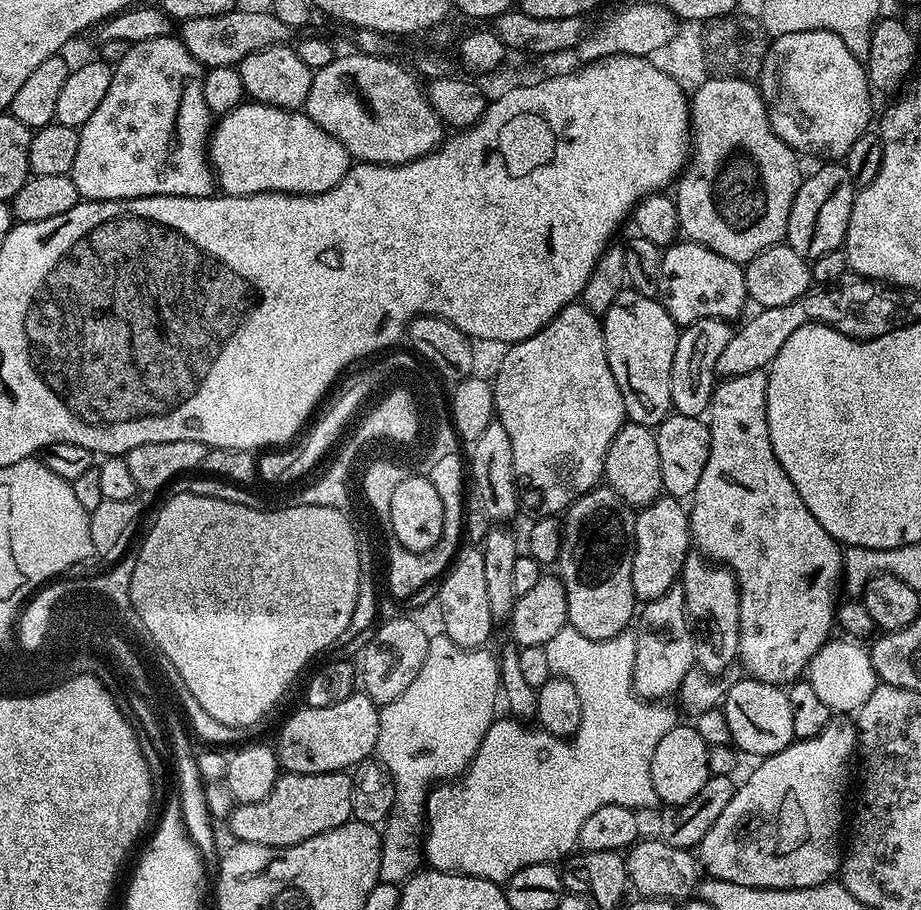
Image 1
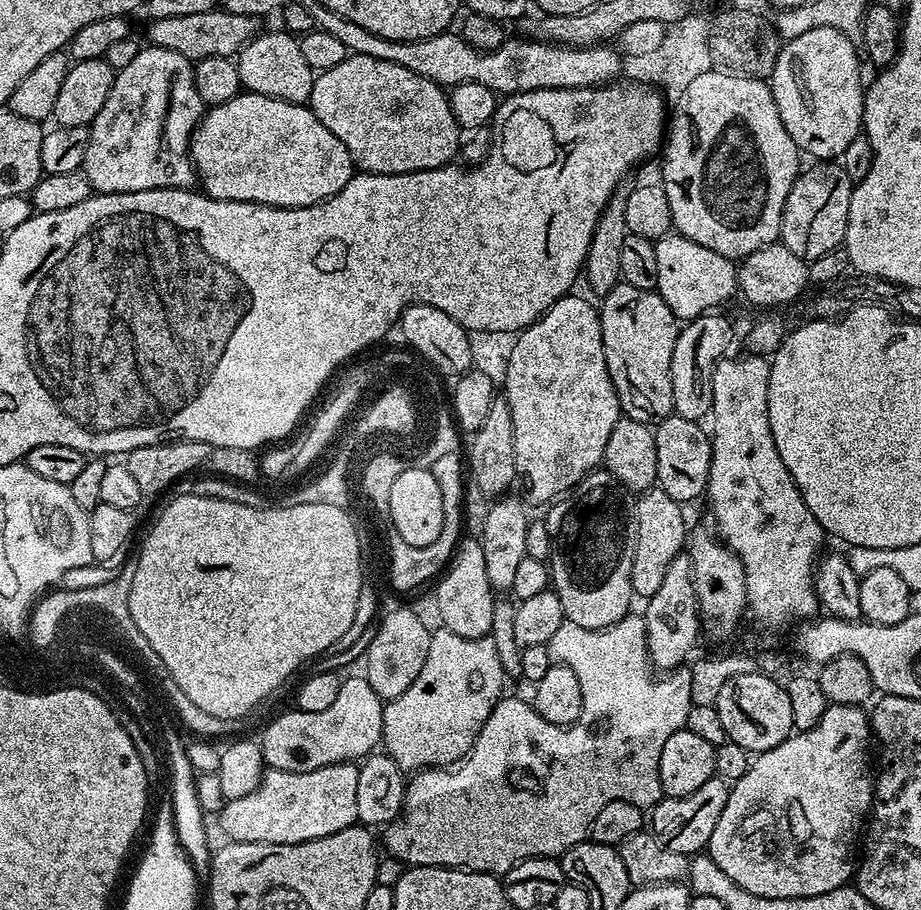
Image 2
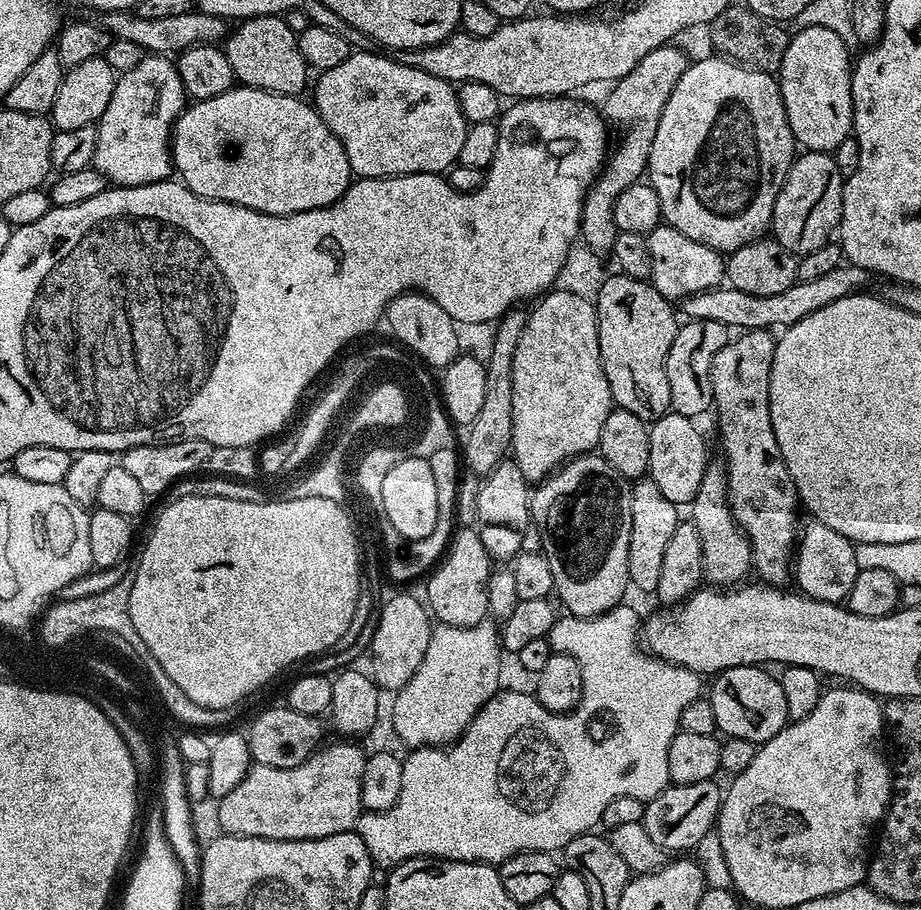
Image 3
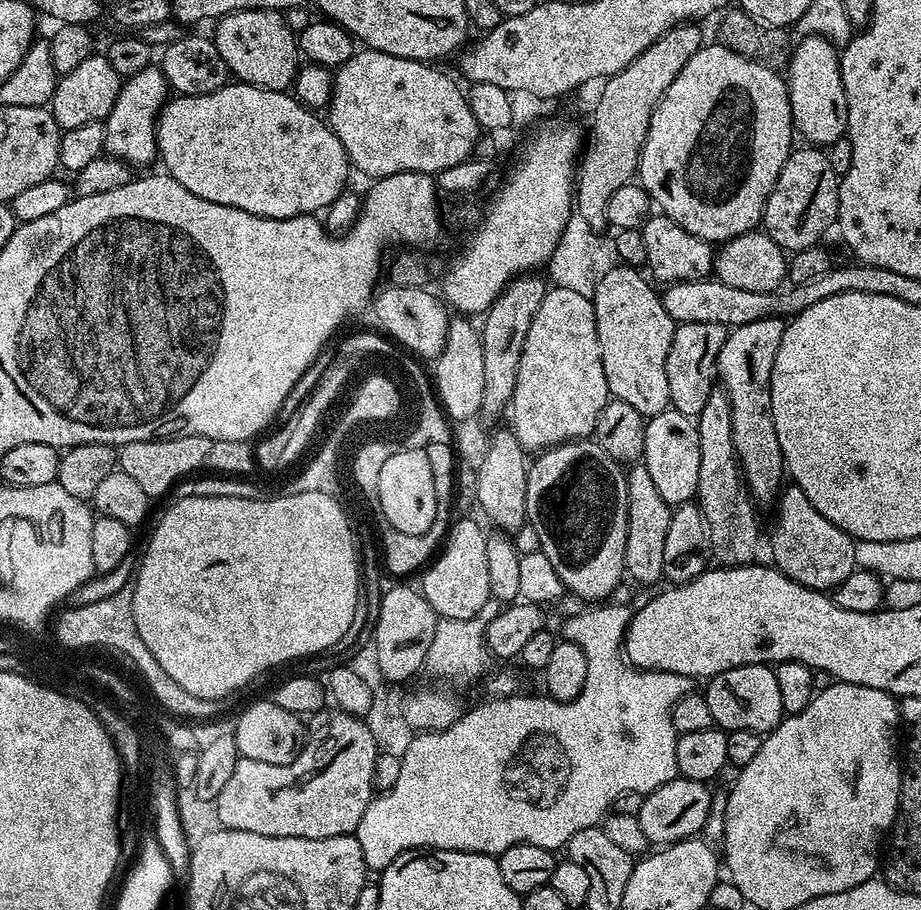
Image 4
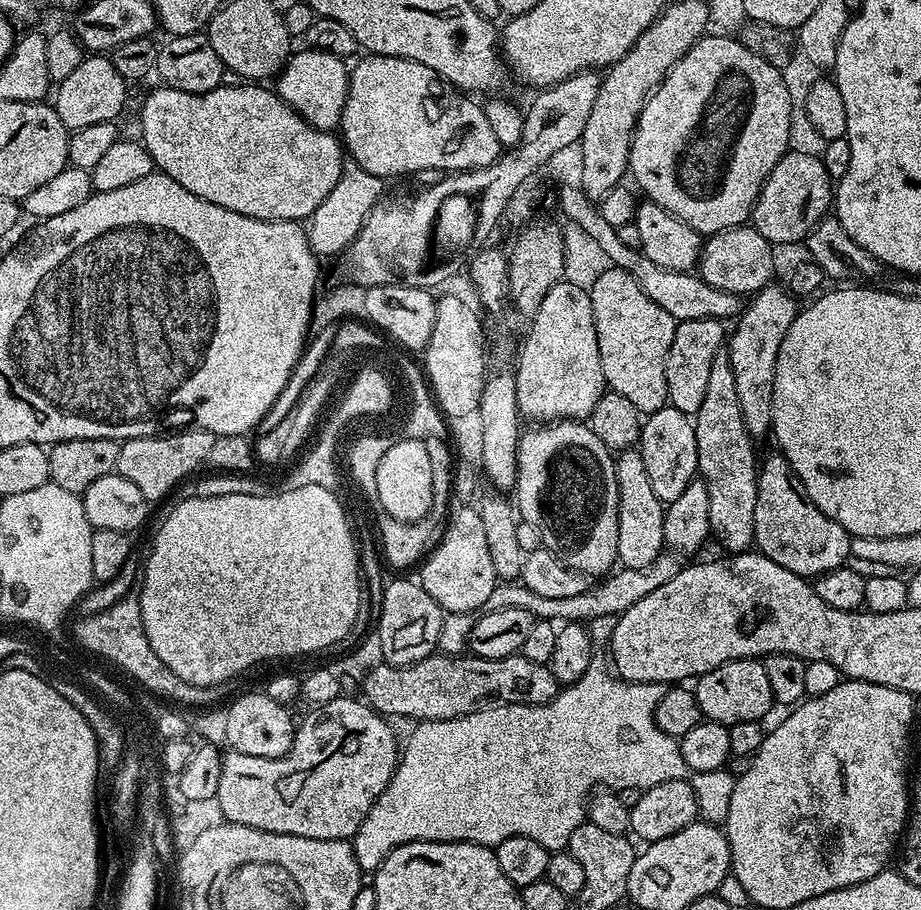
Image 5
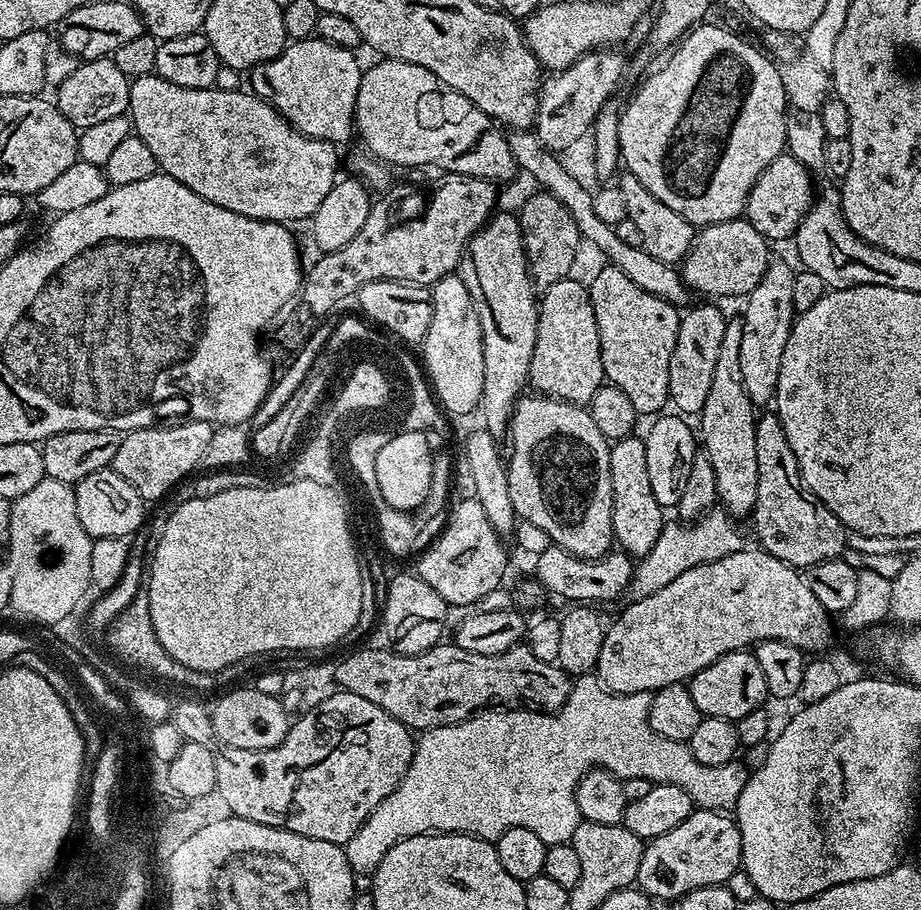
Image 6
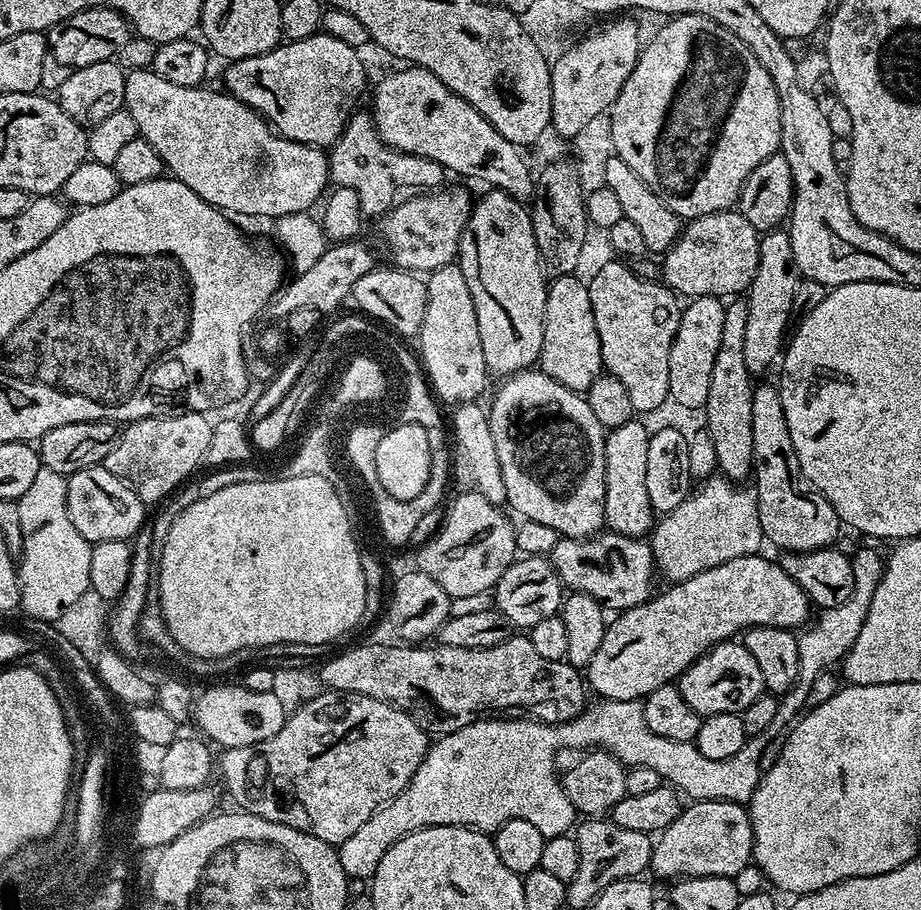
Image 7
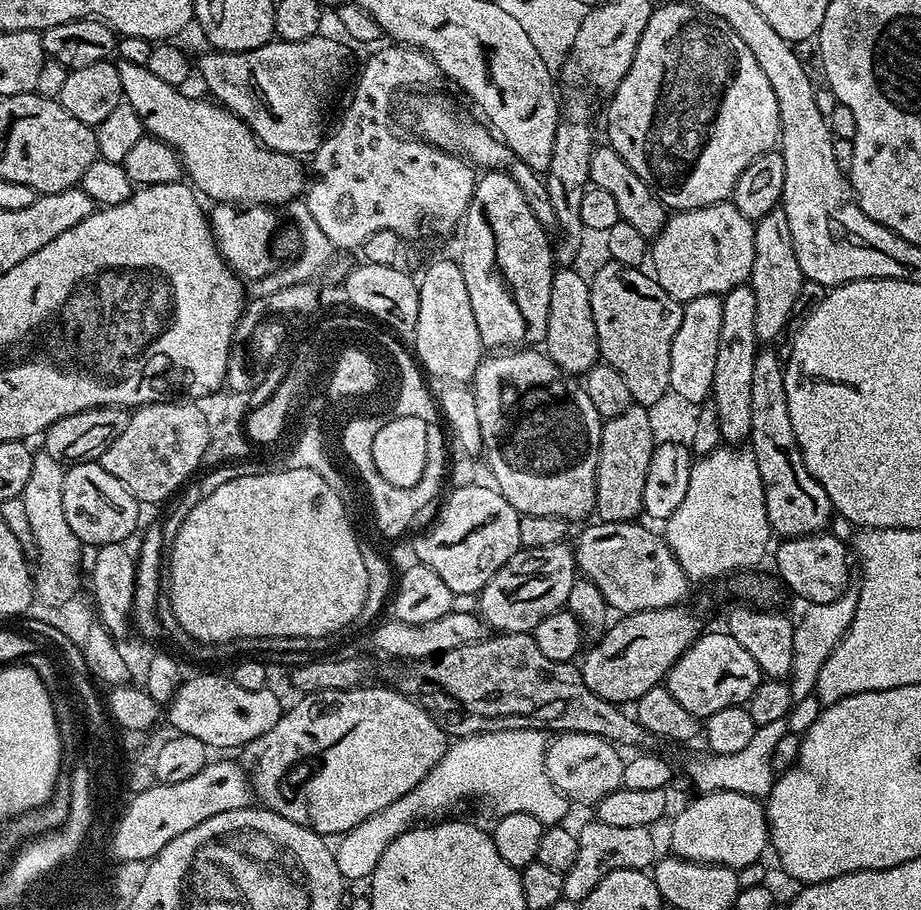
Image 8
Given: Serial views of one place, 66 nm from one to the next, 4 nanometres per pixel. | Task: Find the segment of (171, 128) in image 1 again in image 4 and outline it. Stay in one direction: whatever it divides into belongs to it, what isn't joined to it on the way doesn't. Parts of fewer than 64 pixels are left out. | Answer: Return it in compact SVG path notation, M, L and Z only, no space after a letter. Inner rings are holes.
M156 66L146 70L138 70L138 74L127 77L120 85L120 93L114 102L114 110L104 121L104 152L116 156L129 166L148 164L157 159L156 120L160 117L160 109L164 107L170 96L167 78Z

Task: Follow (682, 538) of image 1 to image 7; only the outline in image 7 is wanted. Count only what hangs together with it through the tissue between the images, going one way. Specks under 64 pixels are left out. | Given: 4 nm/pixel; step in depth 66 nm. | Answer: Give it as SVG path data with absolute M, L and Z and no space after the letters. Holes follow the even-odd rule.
M643 419L627 420L622 426L611 429L604 438L606 454L606 502L604 503L604 522L609 532L617 532L623 536L644 538L654 527L654 513L650 506L650 494L646 490L646 453L650 451L650 428L643 424Z

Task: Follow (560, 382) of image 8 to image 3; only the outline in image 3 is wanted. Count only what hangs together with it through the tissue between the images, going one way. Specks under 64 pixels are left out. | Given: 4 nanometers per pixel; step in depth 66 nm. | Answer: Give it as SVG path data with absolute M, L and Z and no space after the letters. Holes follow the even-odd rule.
M599 454L574 456L552 475L535 485L530 496L530 520L540 531L540 546L553 575L554 596L573 616L600 616L616 607L630 592L630 494L632 484L625 480L606 458Z

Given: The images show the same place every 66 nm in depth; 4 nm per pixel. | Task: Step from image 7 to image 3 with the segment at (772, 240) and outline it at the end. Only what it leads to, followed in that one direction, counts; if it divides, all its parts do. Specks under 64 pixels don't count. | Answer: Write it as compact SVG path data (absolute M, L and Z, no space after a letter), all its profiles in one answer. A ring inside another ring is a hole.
M759 328L753 332L741 331L737 338L729 339L718 354L714 354L712 375L712 402L716 420L720 423L720 448L724 451L722 463L728 470L728 505L732 507L738 526L746 534L752 547L754 572L763 583L777 586L790 576L790 561L794 556L794 545L798 540L796 487L786 470L782 450L778 450L778 438L774 438L774 426L770 422L770 370L776 349L777 337L771 331Z

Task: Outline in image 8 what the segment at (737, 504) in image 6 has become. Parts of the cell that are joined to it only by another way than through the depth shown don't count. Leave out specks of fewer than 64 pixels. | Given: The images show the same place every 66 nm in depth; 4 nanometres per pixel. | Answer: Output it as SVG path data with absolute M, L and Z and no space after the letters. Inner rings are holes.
M740 284L724 293L722 334L718 334L718 359L714 366L712 396L716 401L720 438L728 446L743 445L750 434L750 378L754 374L754 358L758 351L754 313L754 290L748 284Z

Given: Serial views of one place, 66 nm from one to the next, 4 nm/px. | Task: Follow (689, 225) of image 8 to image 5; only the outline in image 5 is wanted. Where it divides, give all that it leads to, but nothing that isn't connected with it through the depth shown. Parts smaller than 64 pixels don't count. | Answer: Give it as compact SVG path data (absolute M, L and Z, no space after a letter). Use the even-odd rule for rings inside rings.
M751 226L714 232L703 241L698 274L718 290L748 298L773 283L775 276L772 275L776 272L776 260L772 257L772 252L773 245Z

